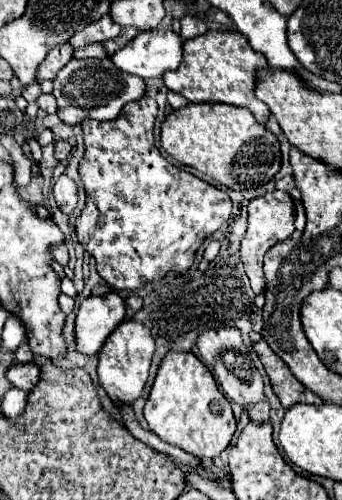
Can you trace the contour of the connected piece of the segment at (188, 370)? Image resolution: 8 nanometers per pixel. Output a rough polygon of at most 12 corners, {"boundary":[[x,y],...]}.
{"boundary":[[168,353],[144,419],[194,457],[218,457],[236,419],[194,353]]}

